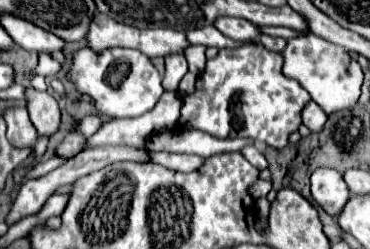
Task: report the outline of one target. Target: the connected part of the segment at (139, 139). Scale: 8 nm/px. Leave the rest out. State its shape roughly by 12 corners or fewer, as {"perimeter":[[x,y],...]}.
{"perimeter":[[164,92],[138,118],[108,120],[88,146],[144,146],[178,122],[180,96]]}

